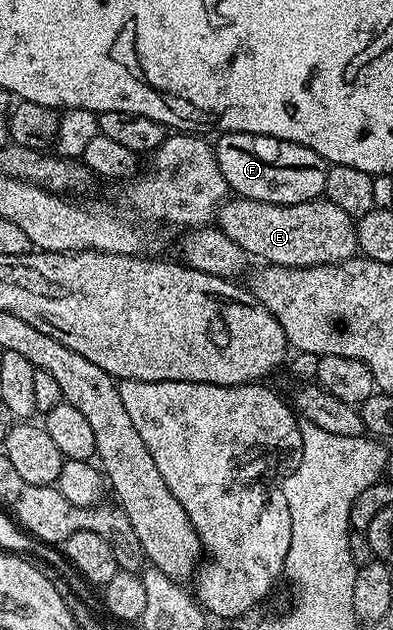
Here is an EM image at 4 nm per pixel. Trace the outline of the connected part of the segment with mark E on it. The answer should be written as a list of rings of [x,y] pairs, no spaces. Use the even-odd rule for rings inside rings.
[[[245,197],[228,199],[218,210],[218,227],[224,232],[226,239],[234,239],[234,243],[238,243],[238,247],[242,247],[242,251],[246,251],[249,258],[256,260],[257,257],[264,265],[281,265],[294,269],[340,265],[343,261],[350,261],[357,256],[360,247],[354,218],[346,211],[342,211],[342,207],[338,207],[333,201],[327,199],[293,205],[262,203]]]

